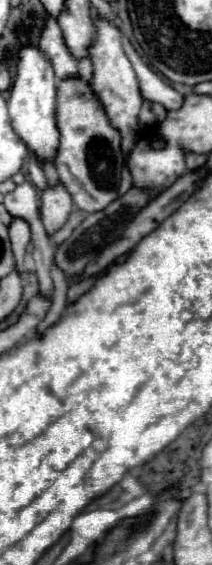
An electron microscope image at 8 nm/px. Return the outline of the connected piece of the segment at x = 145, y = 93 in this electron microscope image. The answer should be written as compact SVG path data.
M128 41L124 43L124 49L136 67L142 97L148 101L156 101L156 103L164 105L166 109L180 109L184 103L184 97L178 91L174 91L170 85L166 85L148 65L144 65Z

